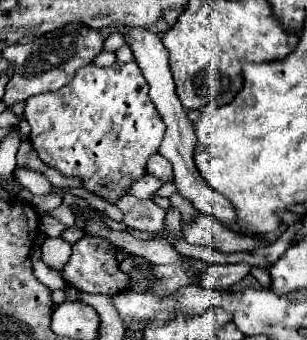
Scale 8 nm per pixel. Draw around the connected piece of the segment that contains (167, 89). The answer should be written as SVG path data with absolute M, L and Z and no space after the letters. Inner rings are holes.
M115 25L115 29L125 35L129 47L133 49L135 61L141 67L143 77L147 79L147 83L151 87L149 97L155 103L155 107L157 107L157 111L159 111L159 115L161 115L161 119L163 119L163 123L167 127L165 137L163 137L161 147L159 147L159 153L167 161L171 161L171 165L173 165L173 175L175 175L173 183L175 183L177 191L185 199L189 199L197 211L213 217L215 221L219 221L219 223L223 223L223 225L227 225L227 227L231 227L235 231L235 209L233 209L233 205L229 201L225 201L225 197L219 191L211 189L209 183L201 177L201 173L195 167L193 149L195 149L197 137L193 133L193 123L189 121L187 111L185 111L185 107L181 105L181 101L179 101L179 97L175 93L175 83L173 83L171 69L169 69L169 51L163 47L161 37L151 33L149 29L129 29L129 27L117 27L117 25Z

